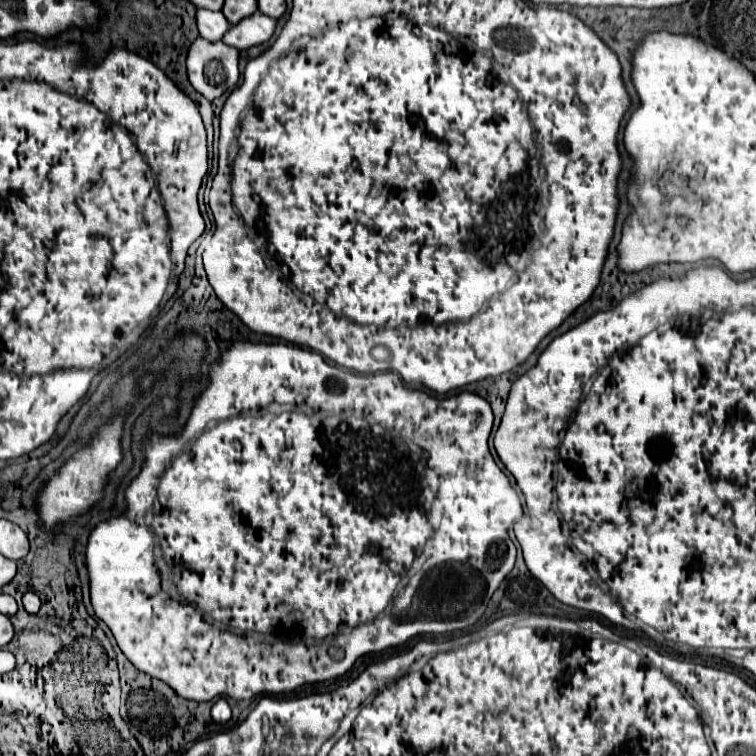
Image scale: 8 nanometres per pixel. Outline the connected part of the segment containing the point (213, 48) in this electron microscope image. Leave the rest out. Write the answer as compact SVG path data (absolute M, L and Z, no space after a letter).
M197 39L187 55L187 75L191 85L207 99L215 101L235 89L239 85L239 51L231 45L225 45L223 41L211 43L207 39Z

